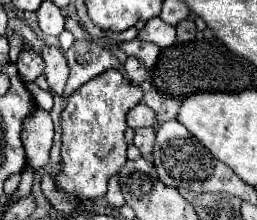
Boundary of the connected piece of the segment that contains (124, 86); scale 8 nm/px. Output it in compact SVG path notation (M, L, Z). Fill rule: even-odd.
M118 70L106 72L106 76L90 80L88 84L84 84L84 88L80 88L80 92L68 96L66 108L62 112L62 168L54 178L58 190L74 196L78 202L98 200L106 194L108 180L116 176L120 168L126 164L126 142L124 142L126 112L134 108L140 102L140 98L142 98L140 86L130 84Z

